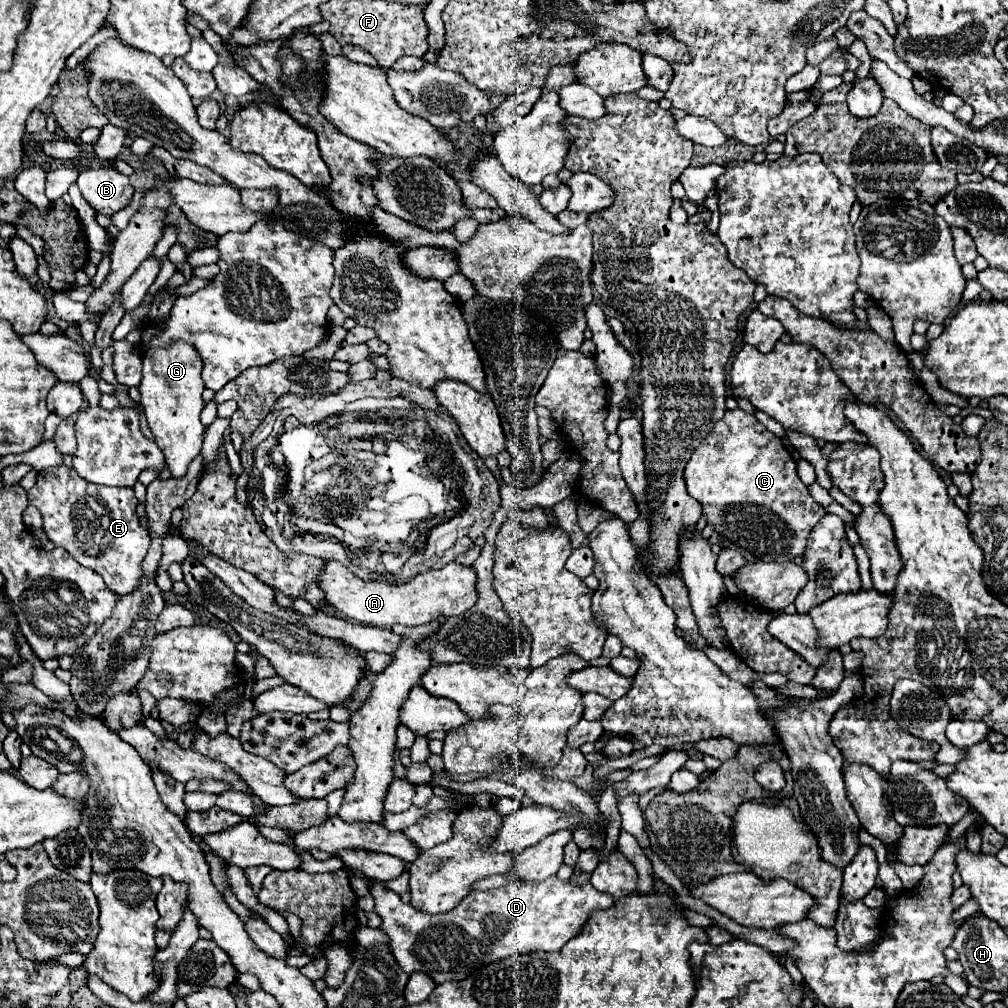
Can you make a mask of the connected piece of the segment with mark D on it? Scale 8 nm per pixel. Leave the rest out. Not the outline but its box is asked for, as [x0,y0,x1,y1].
[372,876,614,984]

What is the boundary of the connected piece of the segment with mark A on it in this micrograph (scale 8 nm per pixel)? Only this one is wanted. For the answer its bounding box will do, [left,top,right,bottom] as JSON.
[320,562,478,628]

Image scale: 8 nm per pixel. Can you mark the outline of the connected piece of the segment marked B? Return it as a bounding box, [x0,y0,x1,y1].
[78,168,132,214]

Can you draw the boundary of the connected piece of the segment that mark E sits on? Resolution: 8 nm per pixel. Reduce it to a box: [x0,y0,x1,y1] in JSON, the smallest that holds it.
[28,466,150,596]

